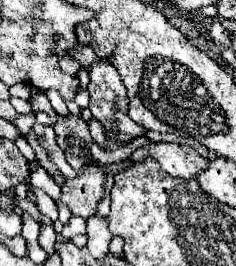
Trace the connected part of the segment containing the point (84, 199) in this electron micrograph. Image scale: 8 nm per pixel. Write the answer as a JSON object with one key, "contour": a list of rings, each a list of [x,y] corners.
{"contour":[[[88,166],[88,170],[62,186],[62,202],[74,216],[90,218],[98,210],[98,202],[106,194],[106,174],[100,166]]]}

